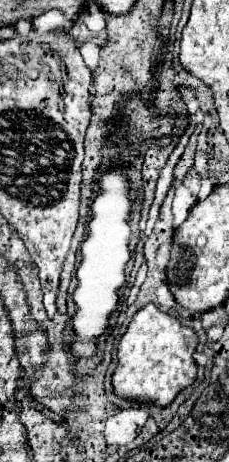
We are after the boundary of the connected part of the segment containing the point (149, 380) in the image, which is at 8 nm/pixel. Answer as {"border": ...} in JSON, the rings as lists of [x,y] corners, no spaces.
{"border":[[[146,304],[134,314],[126,334],[118,342],[118,366],[112,374],[114,394],[140,404],[160,408],[170,406],[178,392],[196,380],[198,366],[192,358],[196,344],[198,336],[192,328],[182,326],[176,318],[158,310],[154,304]]]}

